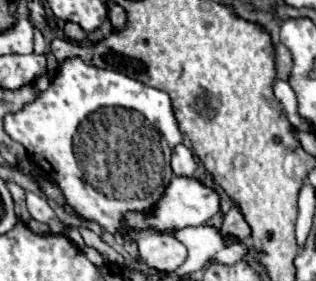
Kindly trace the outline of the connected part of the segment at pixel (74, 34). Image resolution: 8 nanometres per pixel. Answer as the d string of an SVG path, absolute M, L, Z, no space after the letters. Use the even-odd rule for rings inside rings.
M68 21L66 25L64 25L64 37L66 39L70 39L70 41L76 41L76 43L80 43L80 41L84 41L86 39L86 31L78 25L78 23L72 23L72 21Z

